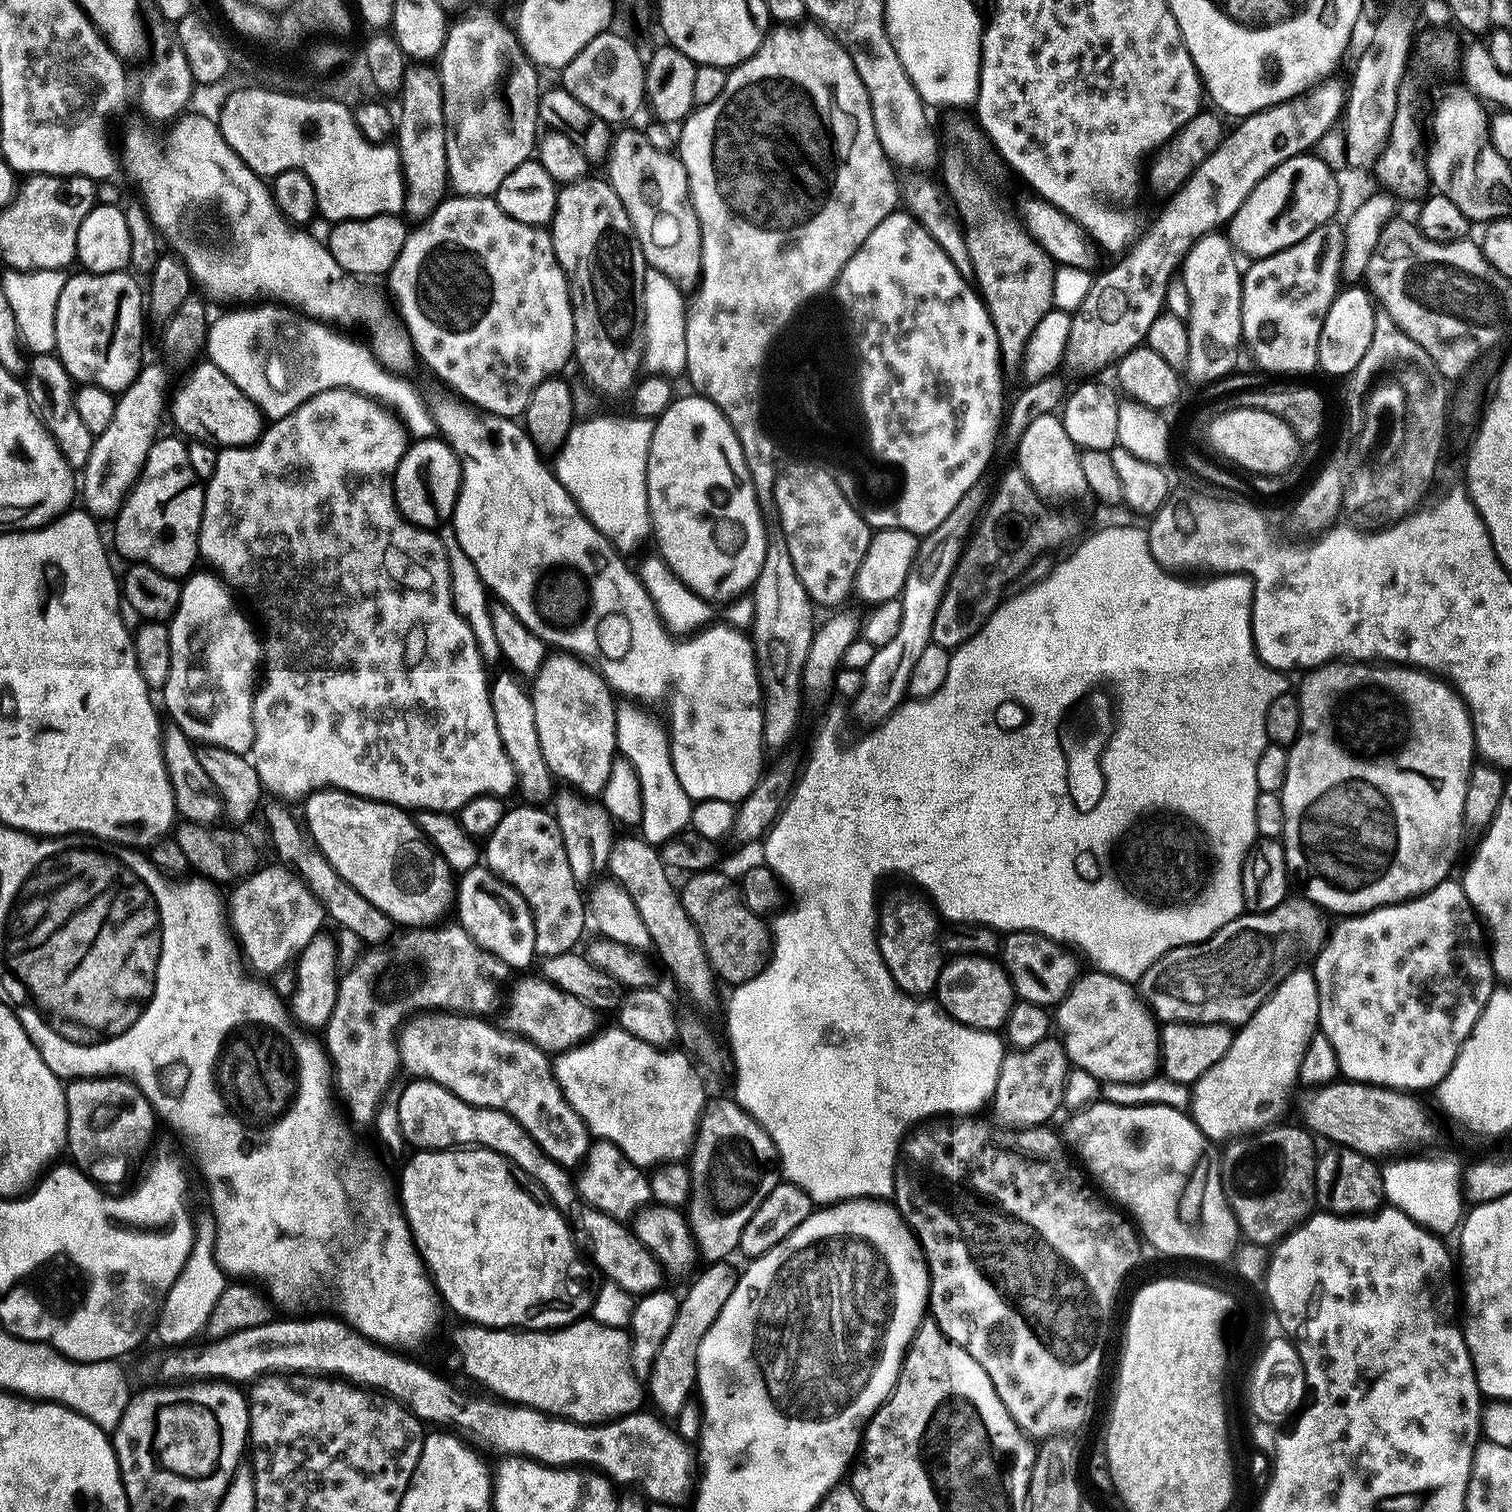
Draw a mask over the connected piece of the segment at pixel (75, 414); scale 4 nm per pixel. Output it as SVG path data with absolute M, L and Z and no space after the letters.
M51 352L33 355L26 373L26 387L33 408L40 415L40 421L48 428L68 465L73 470L83 470L92 453L94 435L86 428L85 422L82 422L76 405L74 381L66 366L62 366L59 356Z

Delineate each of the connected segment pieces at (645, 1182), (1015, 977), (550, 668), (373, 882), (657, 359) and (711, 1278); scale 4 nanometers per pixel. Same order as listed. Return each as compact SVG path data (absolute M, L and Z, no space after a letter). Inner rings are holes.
M597 1139L589 1143L586 1151L586 1163L588 1168L584 1168L574 1180L574 1187L579 1199L585 1205L594 1207L600 1212L605 1212L615 1220L627 1221L627 1216L632 1211L635 1213L641 1206L649 1203L652 1195L652 1185L649 1177L643 1176L641 1169L625 1158L623 1150L614 1146L608 1140ZM639 1204L644 1204L640 1205ZM637 1207L637 1208L636 1208ZM636 1208L636 1209L635 1209Z
M1040 932L1007 933L1002 940L1002 952L1003 948L1002 963L1008 971L1008 977L1012 979L1015 995L1020 1000L1045 1006L1059 1005L1078 979L1076 960L1067 952L1068 948Z
M564 652L558 653L557 656L552 656L552 654L545 655L543 663L539 667L539 671L535 673L534 679L531 681L531 683L533 682L533 684L532 688L530 684L530 695L532 698L532 705L534 706L534 722L536 723L536 729L538 730L538 742L542 746L542 754L546 758L548 768L550 771L552 771L553 774L555 774L557 777L562 776L564 779L570 780L572 783L574 783L571 785L577 786L583 793L593 794L592 792L596 792L596 794L600 794L603 793L604 791L609 770L611 770L611 764L618 752L616 746L617 705L615 703L612 704L611 690L613 691L613 689L610 687L609 681L605 679L605 677L601 675L599 671L597 671L598 673L596 673L595 670L592 669L590 665L583 664L583 662L580 661L578 658L580 657L579 655L576 654L570 655L574 656L567 656L567 654Z
M321 790L313 792L311 796L303 801L304 816L308 819L307 831L312 831L311 842L318 851L329 860L330 866L337 872L341 881L345 885L352 887L362 896L366 898L366 902L372 903L378 910L389 916L397 925L411 926L414 928L423 928L425 926L435 925L437 922L443 921L443 916L450 912L454 904L454 869L448 864L446 858L441 854L436 845L425 836L421 830L419 823L415 819L412 820L407 811L396 807L394 804L384 804L381 800L366 800L362 796L353 796L351 792L342 792L339 790Z
M645 267L644 310L642 313L642 364L649 373L676 378L687 369L686 362L686 300L681 290L666 274Z
M718 1260L709 1264L689 1286L685 1296L679 1299L676 1307L674 1326L663 1340L662 1350L655 1358L655 1366L648 1379L648 1394L653 1398L658 1409L665 1415L672 1416L682 1391L690 1388L690 1382L696 1383L696 1360L700 1349L701 1338L705 1336L706 1330L713 1324L729 1297L732 1285L735 1284L734 1272L731 1272L727 1261Z

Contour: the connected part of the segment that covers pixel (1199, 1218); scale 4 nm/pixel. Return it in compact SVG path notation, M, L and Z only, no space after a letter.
M1097 1102L1089 1104L1087 1108L1079 1109L1079 1111L1073 1116L1076 1117L1065 1126L1064 1132L1062 1131L1062 1136L1066 1141L1067 1147L1075 1153L1078 1160L1078 1155L1080 1155L1081 1161L1079 1160L1079 1163L1086 1169L1087 1175L1091 1177L1101 1189L1104 1187L1105 1190L1103 1189L1103 1191L1107 1193L1107 1195L1111 1197L1121 1209L1127 1210L1130 1213L1131 1219L1134 1221L1135 1227L1138 1229L1139 1235L1143 1237L1147 1243L1149 1240L1158 1251L1165 1252L1168 1256L1193 1256L1196 1260L1231 1261L1233 1259L1242 1233L1240 1225L1236 1223L1236 1216L1232 1213L1232 1208L1228 1205L1228 1199L1224 1193L1222 1178L1220 1177L1220 1156L1218 1155L1218 1152L1215 1152L1215 1150L1212 1149L1215 1148L1213 1141L1209 1140L1208 1137L1202 1134L1202 1130L1196 1125L1196 1123L1194 1123L1191 1115L1189 1115L1187 1111L1178 1108L1171 1108L1165 1104L1136 1104L1133 1108L1122 1108L1119 1104Z

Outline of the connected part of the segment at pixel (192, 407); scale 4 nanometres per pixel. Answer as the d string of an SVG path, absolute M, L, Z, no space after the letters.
M211 362L203 363L197 363L191 369L193 372L189 374L188 381L181 386L172 406L172 416L181 428L179 431L192 431L192 434L196 434L201 428L205 437L211 438L220 446L255 444L266 427L266 420L260 417L260 412L256 409L257 401L252 400L238 386L234 386L234 382L230 382L230 378L226 378L226 374L218 370L218 366Z

